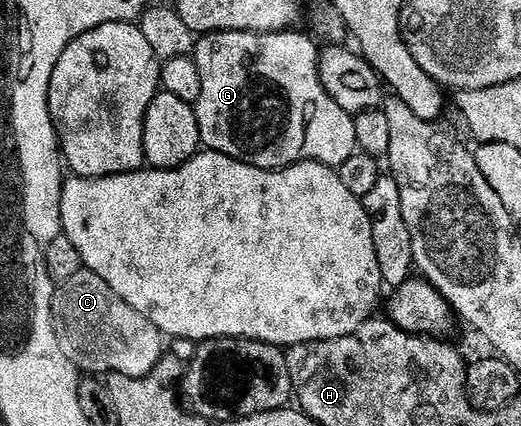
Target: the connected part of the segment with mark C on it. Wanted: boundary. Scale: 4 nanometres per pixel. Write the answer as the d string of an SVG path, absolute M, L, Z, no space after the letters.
M81 270L74 278L66 278L52 293L52 321L58 334L58 342L62 346L62 354L70 358L70 362L84 374L126 374L130 378L142 378L158 366L158 362L166 355L166 337L155 328L149 320L142 318L130 302L122 302L98 274Z

